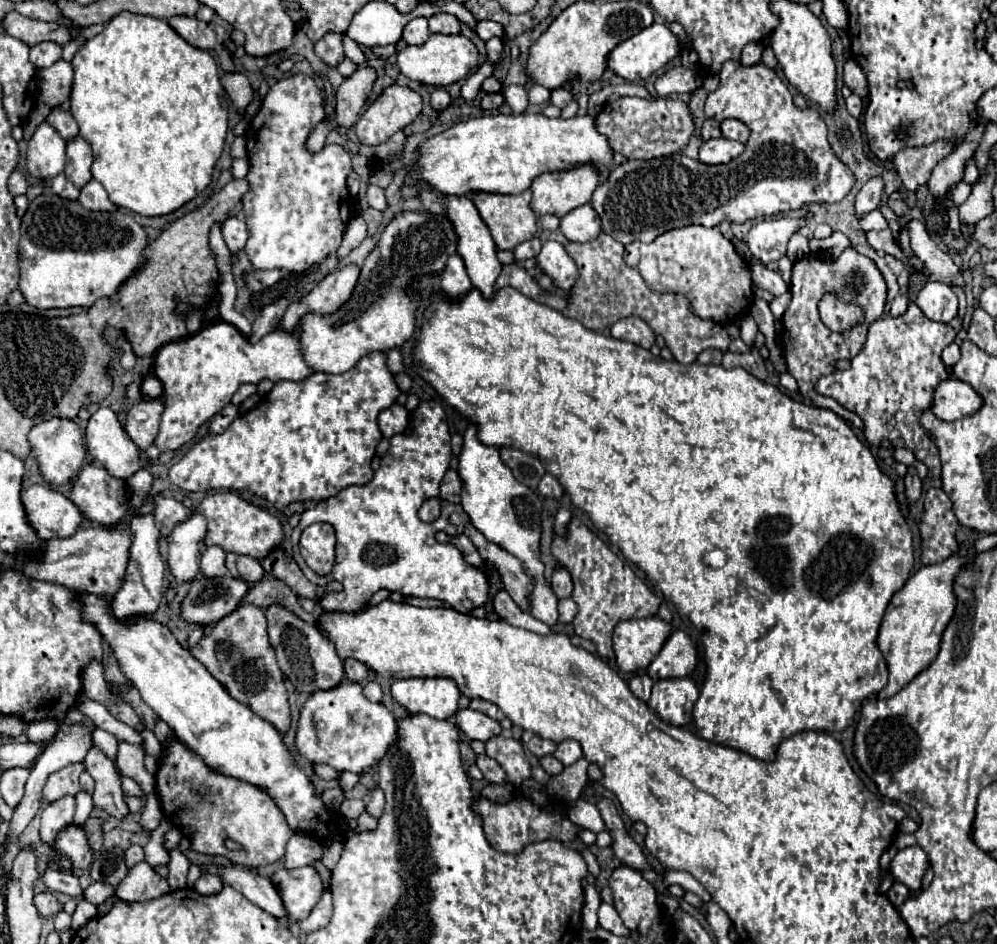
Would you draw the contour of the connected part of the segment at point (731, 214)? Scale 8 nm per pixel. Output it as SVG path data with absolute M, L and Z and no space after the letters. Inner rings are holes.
M727 61L719 73L721 85L709 93L705 103L705 115L717 121L739 119L751 129L745 153L725 165L705 165L693 161L687 155L667 155L651 161L625 161L617 165L611 175L595 189L591 205L601 217L603 233L615 241L627 245L633 241L653 241L665 231L685 225L715 227L723 219L731 223L745 223L755 217L771 217L783 211L795 211L811 203L839 203L855 185L855 173L839 161L827 141L827 127L817 109L799 109L787 85L765 63L745 67L737 61Z

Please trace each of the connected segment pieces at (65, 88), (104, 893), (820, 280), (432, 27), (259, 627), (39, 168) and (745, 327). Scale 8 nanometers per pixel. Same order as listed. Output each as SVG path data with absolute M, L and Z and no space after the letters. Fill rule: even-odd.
M59 59L51 67L41 69L37 73L37 79L39 79L39 99L49 107L57 107L71 95L73 67L67 61Z
M91 883L85 891L83 891L83 897L95 905L101 905L105 899L109 899L113 895L113 887L111 885L105 885L105 883Z
M847 247L837 259L823 257L823 255L807 255L801 261L797 261L793 267L791 295L793 295L791 303L783 315L783 355L787 361L787 371L797 379L799 391L805 399L809 399L817 407L825 407L825 409L835 411L839 417L843 417L843 419L851 421L855 427L863 429L863 421L855 413L843 409L837 401L819 395L813 387L819 381L819 377L835 371L837 359L851 359L861 351L865 337L867 337L867 327L883 315L885 297L887 297L887 283L885 283L881 271L873 263L873 259L865 257L863 253L859 253L853 247ZM867 263L871 263L871 271L865 269ZM839 279L863 279L863 297L861 297L863 301L859 305L861 305L865 317L859 325L851 327L851 331L845 331L845 333L833 333L831 329L827 329L825 323L821 321L819 309L817 309L817 303L821 301L823 295L841 287Z
M435 13L429 17L429 31L431 33L445 33L445 35L457 35L459 29L459 19L449 13Z
M255 605L237 607L233 613L229 613L219 623L215 623L211 627L211 631L207 635L203 635L201 641L191 649L191 653L205 665L205 669L211 675L219 675L219 683L227 687L227 691L233 695L233 699L249 705L251 711L255 711L261 719L269 721L277 731L289 729L289 701L287 701L287 693L285 693L285 685L283 685L283 673L277 665L275 651L267 637L265 613L259 607L255 607Z
M41 123L27 147L27 171L37 179L53 179L65 169L65 141L49 125Z
M747 315L747 317L741 321L741 339L743 339L747 345L753 345L755 335L757 335L757 323L753 321L751 315Z

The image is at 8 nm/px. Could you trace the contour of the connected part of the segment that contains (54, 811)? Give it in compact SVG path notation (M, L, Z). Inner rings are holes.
M75 797L57 799L49 803L49 807L42 812L39 835L47 847L53 849L55 837L71 823L73 813L75 813Z

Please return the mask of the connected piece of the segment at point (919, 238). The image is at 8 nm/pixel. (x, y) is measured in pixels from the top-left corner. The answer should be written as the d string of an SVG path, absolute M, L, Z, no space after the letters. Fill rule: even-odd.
M909 219L907 221L909 231L909 243L913 253L927 265L931 271L931 281L943 281L943 283L957 283L963 287L963 277L957 269L957 265L949 259L945 251L939 249L939 245L929 237L925 223L921 219Z

